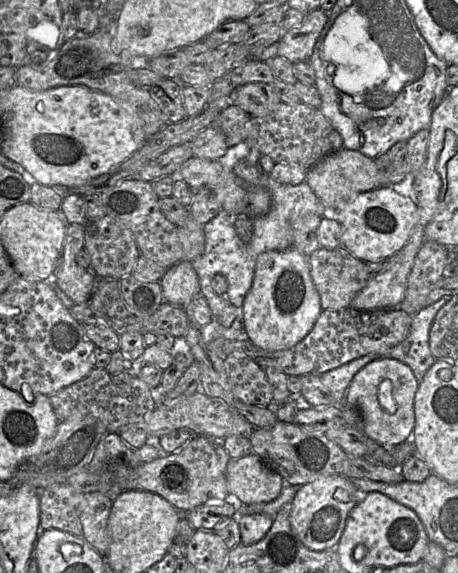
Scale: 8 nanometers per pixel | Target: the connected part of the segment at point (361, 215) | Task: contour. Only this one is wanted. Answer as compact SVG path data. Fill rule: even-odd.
M379 187L356 196L337 209L343 229L342 246L364 262L383 260L398 253L407 243L417 221L417 206L392 187Z

